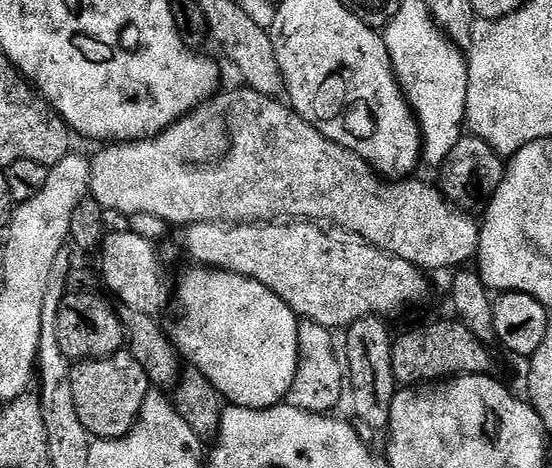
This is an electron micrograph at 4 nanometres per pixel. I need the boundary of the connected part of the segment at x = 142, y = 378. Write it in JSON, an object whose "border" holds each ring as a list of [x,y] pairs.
{"border":[[[127,351],[100,359],[103,360],[76,362],[71,368],[70,385],[77,417],[96,440],[124,438],[136,423],[151,386],[144,367]]]}

